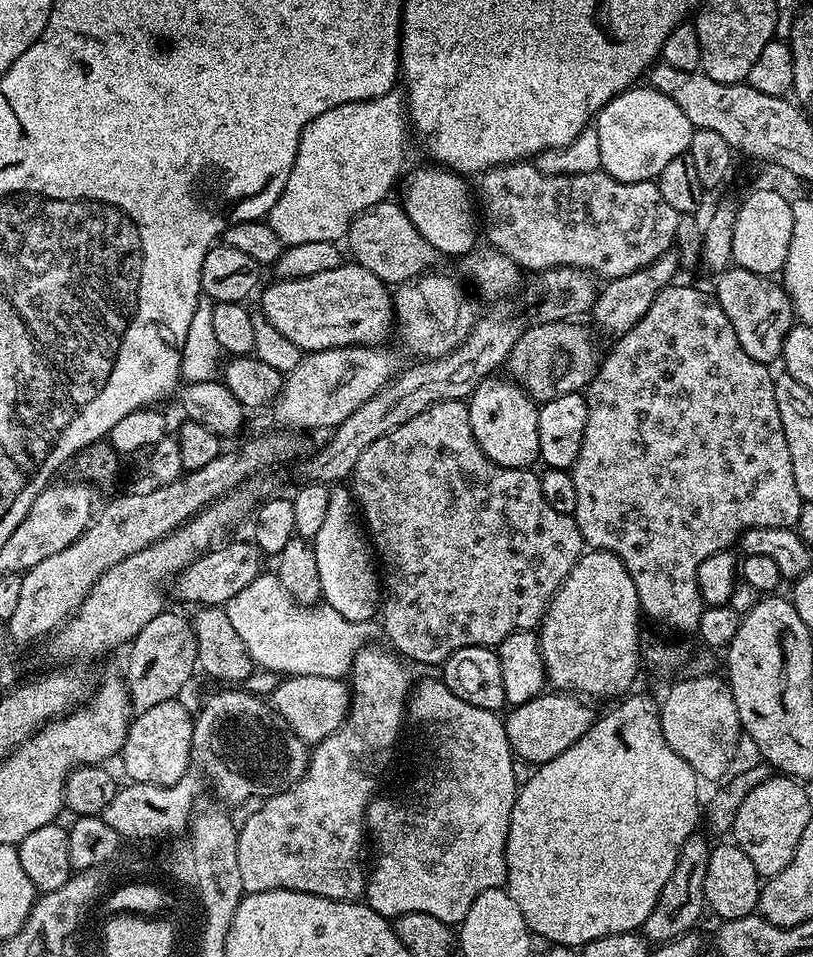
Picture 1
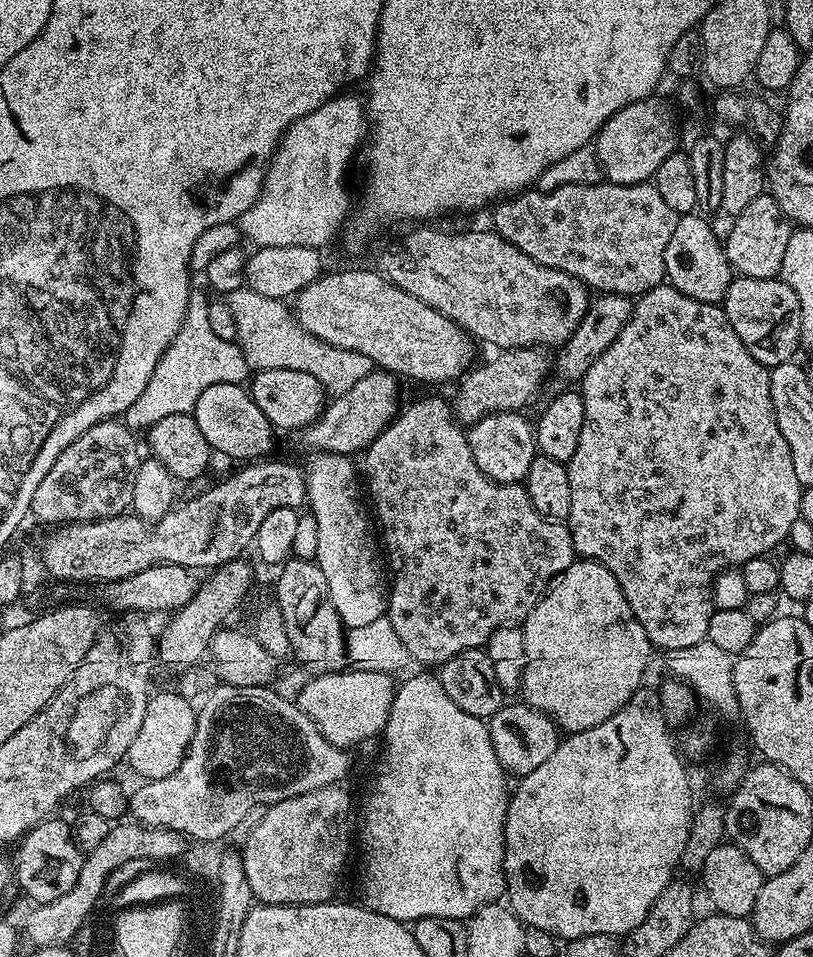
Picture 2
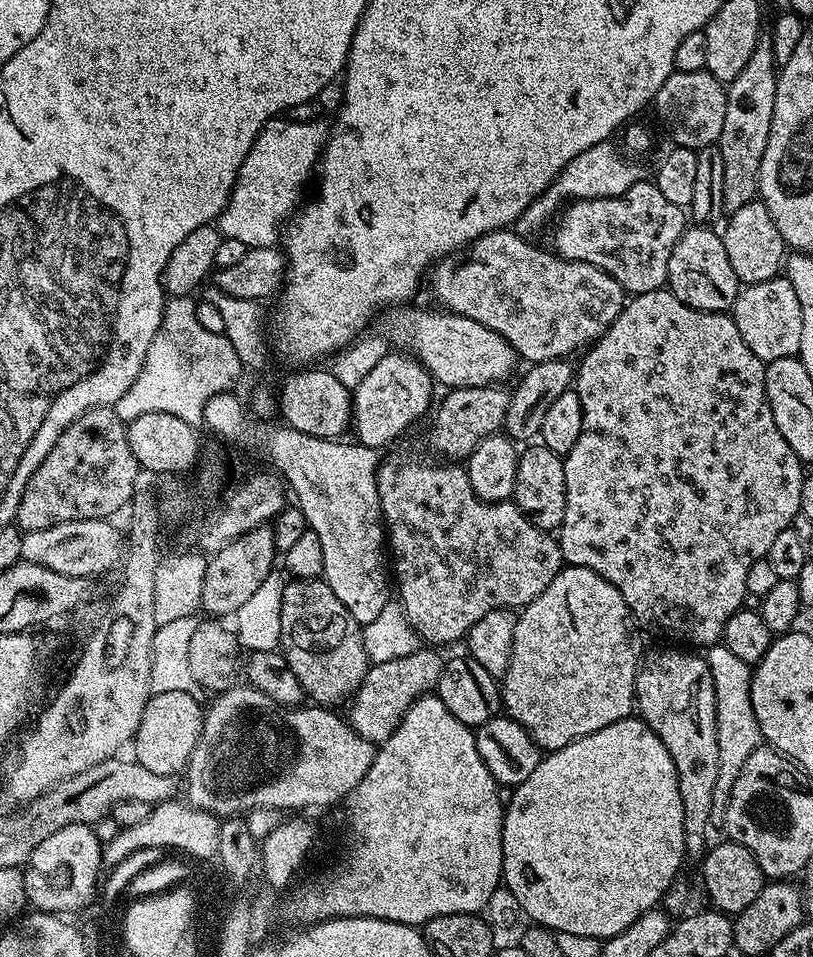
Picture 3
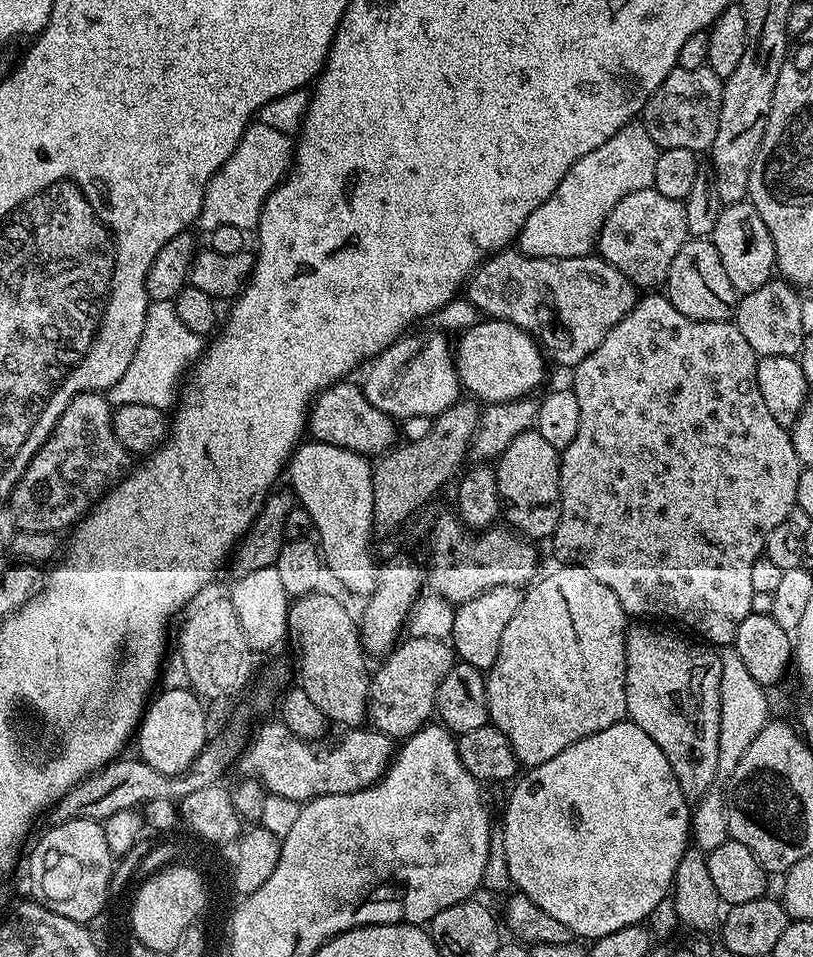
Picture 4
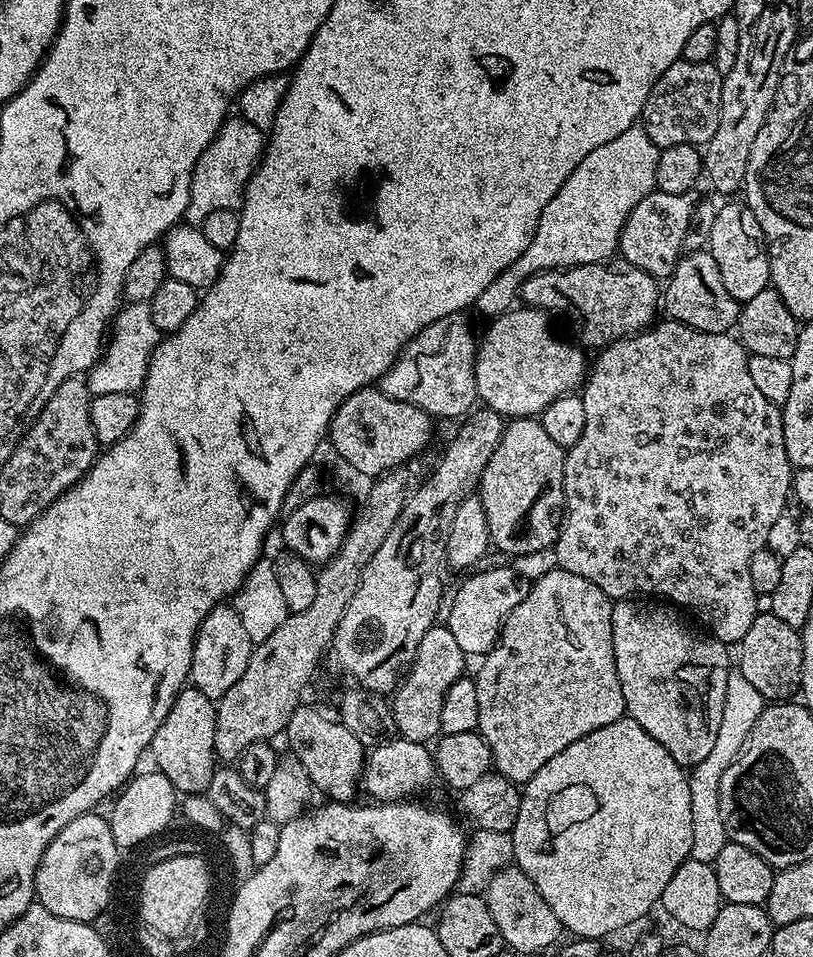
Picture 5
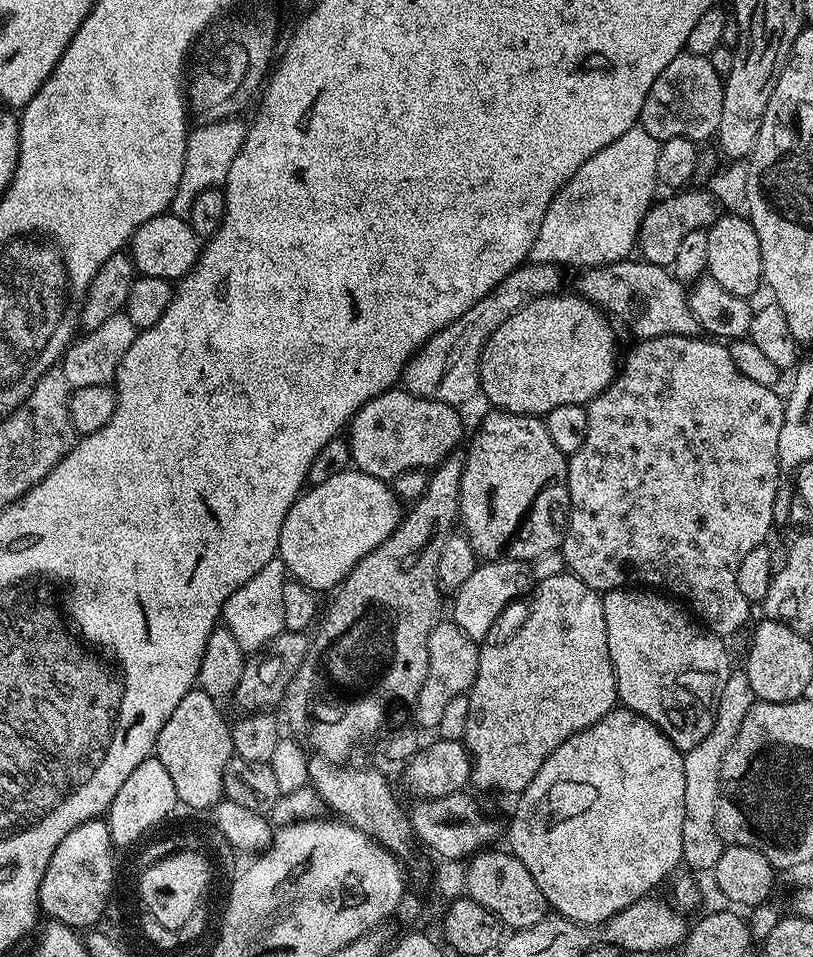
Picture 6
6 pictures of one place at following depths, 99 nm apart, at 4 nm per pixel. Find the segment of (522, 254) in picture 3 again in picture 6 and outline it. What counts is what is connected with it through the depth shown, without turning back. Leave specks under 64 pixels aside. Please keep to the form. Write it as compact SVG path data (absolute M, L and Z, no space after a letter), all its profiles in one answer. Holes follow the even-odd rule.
M625 258L612 264L587 269L575 291L607 314L637 341L659 336L700 336L700 323L688 305L688 293L668 268L649 264L640 258Z

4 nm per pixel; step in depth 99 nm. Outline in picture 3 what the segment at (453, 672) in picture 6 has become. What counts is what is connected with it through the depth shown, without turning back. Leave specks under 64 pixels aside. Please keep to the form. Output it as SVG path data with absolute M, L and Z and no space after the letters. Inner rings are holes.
M421 646L415 652L406 654L406 658L393 658L391 662L372 664L350 697L352 709L346 712L346 719L352 729L371 744L385 744L414 701L420 696L429 695L435 689L445 665L445 661L440 660L436 652L439 651Z

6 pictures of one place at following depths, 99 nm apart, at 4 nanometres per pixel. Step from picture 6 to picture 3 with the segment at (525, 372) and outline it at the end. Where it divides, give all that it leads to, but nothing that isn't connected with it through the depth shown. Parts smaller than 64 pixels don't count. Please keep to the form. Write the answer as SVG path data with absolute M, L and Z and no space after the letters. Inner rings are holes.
M392 306L387 309L388 317L384 320L383 331L386 333L392 346L411 354L427 368L437 385L445 384L445 389L473 388L474 386L486 386L487 384L499 385L515 370L518 365L516 352L502 338L502 334L494 334L482 322L474 322L474 318L459 316L457 312L439 310L440 312L427 312L424 308L412 308L413 306Z

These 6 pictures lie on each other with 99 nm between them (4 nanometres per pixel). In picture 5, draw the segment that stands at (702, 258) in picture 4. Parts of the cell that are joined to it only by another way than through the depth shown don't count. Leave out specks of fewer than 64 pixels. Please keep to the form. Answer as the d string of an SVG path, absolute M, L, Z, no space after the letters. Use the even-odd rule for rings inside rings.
M706 250L684 252L662 288L662 312L667 319L710 334L731 333L737 327L741 307L741 301L730 298L718 262Z

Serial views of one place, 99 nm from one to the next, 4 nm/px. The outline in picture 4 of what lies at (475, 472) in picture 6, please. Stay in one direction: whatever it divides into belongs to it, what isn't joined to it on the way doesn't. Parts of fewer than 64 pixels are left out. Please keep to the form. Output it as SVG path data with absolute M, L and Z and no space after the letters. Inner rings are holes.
M534 430L518 434L518 438L514 438L514 442L510 442L510 446L506 446L506 450L500 453L494 467L502 505L502 520L509 529L515 530L518 518L522 514L530 512L532 508L536 508L536 512L542 512L540 508L544 508L544 506L540 506L536 502L548 502L554 498L554 494L560 494L560 458L561 453L558 449L550 446L550 442L546 442L546 438L542 438L542 434L538 434Z

